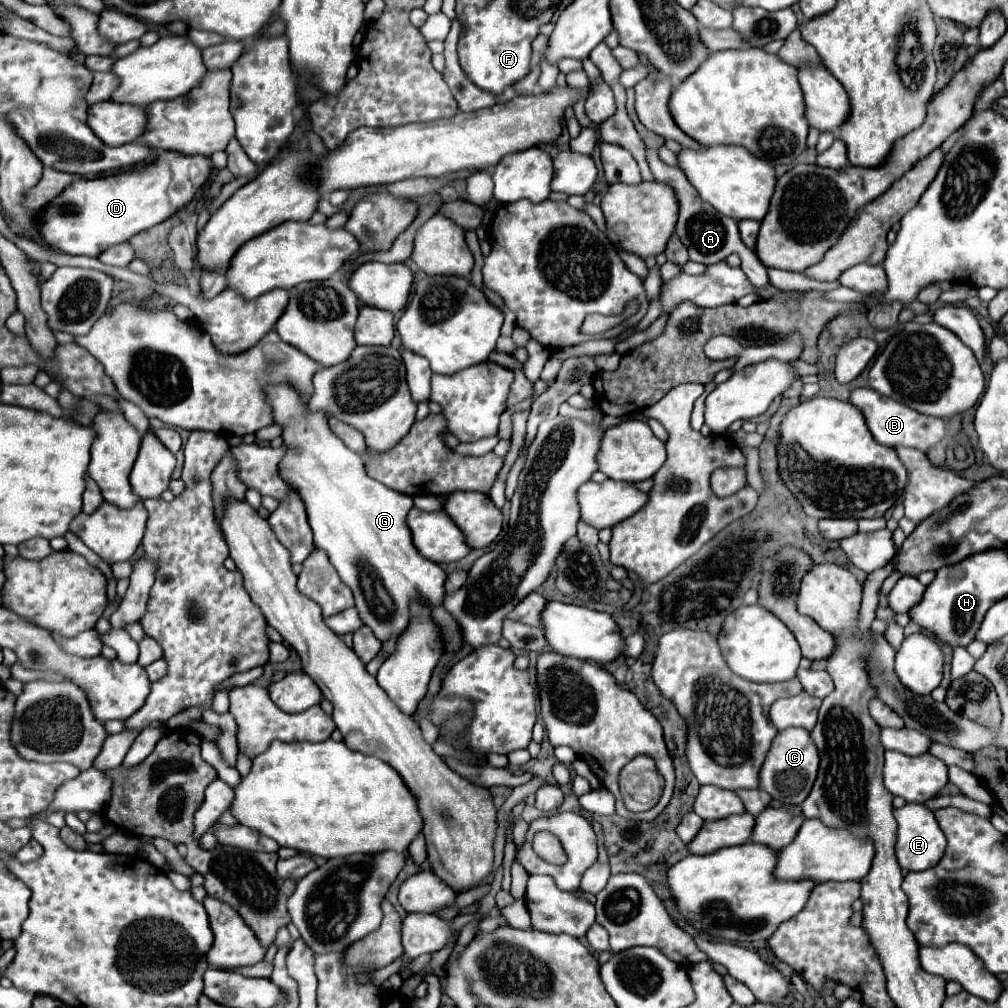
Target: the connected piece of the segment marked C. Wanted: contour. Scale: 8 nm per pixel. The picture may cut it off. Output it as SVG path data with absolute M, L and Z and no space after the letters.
M785 728L773 738L771 750L761 768L761 788L767 790L773 796L773 800L781 800L787 804L801 804L811 792L811 786L817 778L817 768L819 768L819 752L809 732L803 728Z

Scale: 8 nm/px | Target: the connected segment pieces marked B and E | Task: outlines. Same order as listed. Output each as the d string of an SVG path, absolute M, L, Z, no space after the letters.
M857 388L857 390L853 390L849 402L863 412L863 416L867 420L867 426L869 426L869 430L873 434L873 438L879 444L883 444L883 446L891 446L891 448L905 446L905 448L915 448L915 450L921 450L921 452L927 454L943 438L949 436L945 418L925 416L921 412L915 412L915 410L907 408L905 404L901 404L897 400L891 400L887 396L881 396L879 392L875 392L871 388Z
M911 802L911 804L905 804L903 808L897 808L893 814L895 814L895 820L899 824L897 846L895 846L899 866L907 872L919 872L919 870L933 868L941 860L941 856L945 852L945 842L947 842L933 812L925 804Z

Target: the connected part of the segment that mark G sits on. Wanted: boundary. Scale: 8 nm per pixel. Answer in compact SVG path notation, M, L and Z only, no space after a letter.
M267 384L263 392L273 410L273 422L281 426L285 444L279 476L295 488L303 500L315 546L327 552L341 580L353 590L355 608L365 626L369 626L381 642L389 636L399 636L409 622L409 600L415 596L427 600L447 640L443 662L435 668L435 672L441 672L443 664L461 648L459 628L455 628L455 620L439 608L439 600L443 600L445 594L445 572L435 562L419 556L411 544L405 516L413 506L413 498L367 476L363 458L351 452L343 440L331 432L325 412L309 410L295 388L289 384Z

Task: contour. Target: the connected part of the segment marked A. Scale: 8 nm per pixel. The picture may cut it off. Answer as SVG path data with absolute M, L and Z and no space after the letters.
M647 150L647 162L649 168L655 176L657 182L665 182L671 184L673 190L677 192L679 198L679 212L681 218L677 220L677 236L681 238L681 242L685 244L685 248L689 250L689 260L701 262L701 264L713 264L719 260L725 260L731 252L737 252L741 256L741 270L747 274L749 282L755 288L765 288L769 286L769 276L767 276L767 268L757 260L755 252L749 250L741 238L739 238L739 230L737 230L737 222L731 220L729 216L723 216L721 212L715 212L715 208L711 208L711 204L705 204L703 200L699 200L699 194L695 192L695 188L691 188L689 180L685 178L685 174L679 168L671 168L667 164L663 164L657 156L657 150Z

